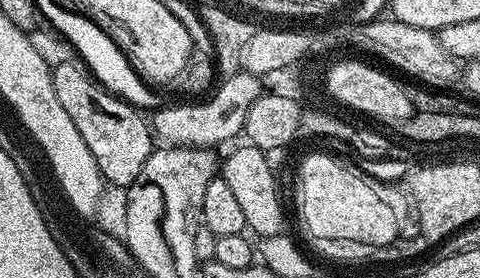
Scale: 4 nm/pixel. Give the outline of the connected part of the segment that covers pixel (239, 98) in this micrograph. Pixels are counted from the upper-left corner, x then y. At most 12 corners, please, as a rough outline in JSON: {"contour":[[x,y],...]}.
{"contour":[[241,70],[203,104],[162,106],[153,135],[217,149],[245,129],[263,81]]}

